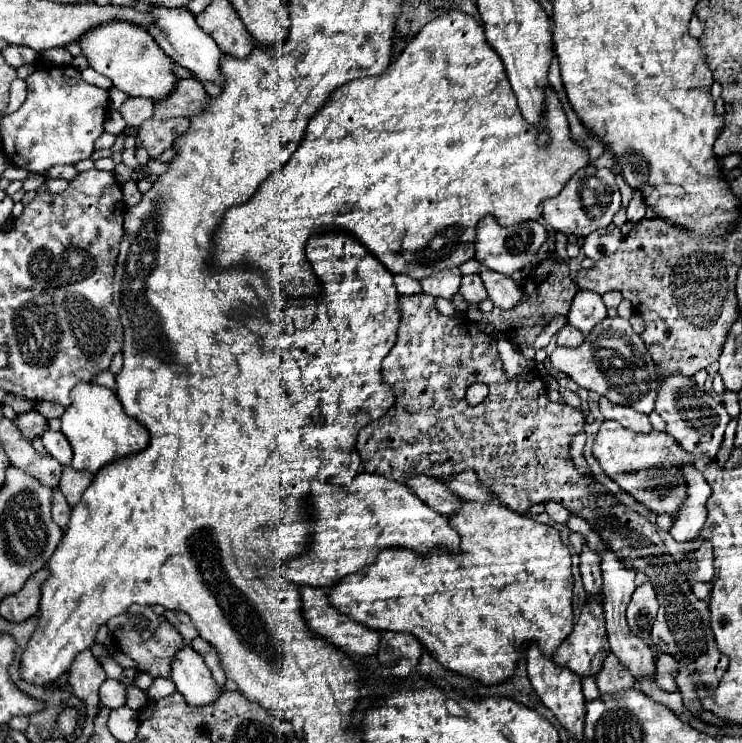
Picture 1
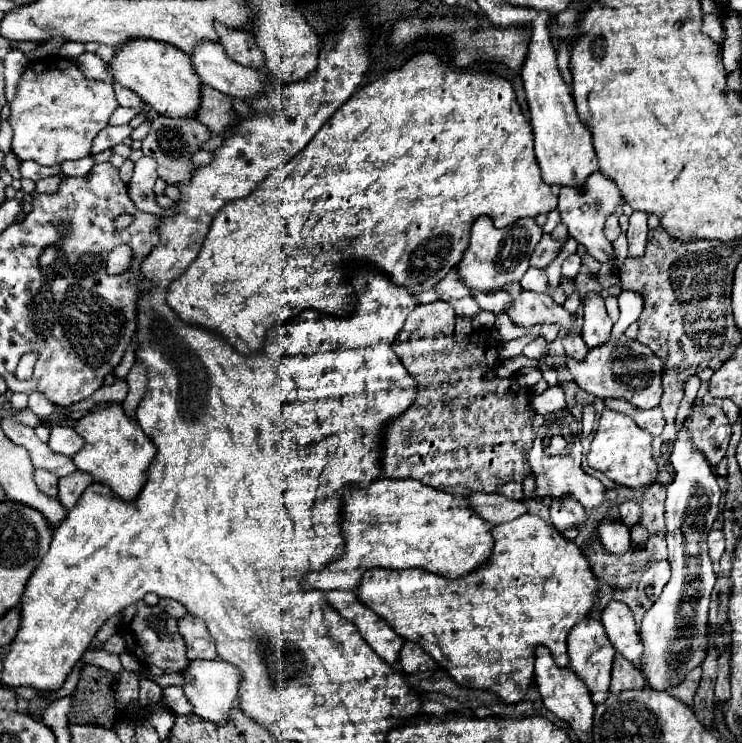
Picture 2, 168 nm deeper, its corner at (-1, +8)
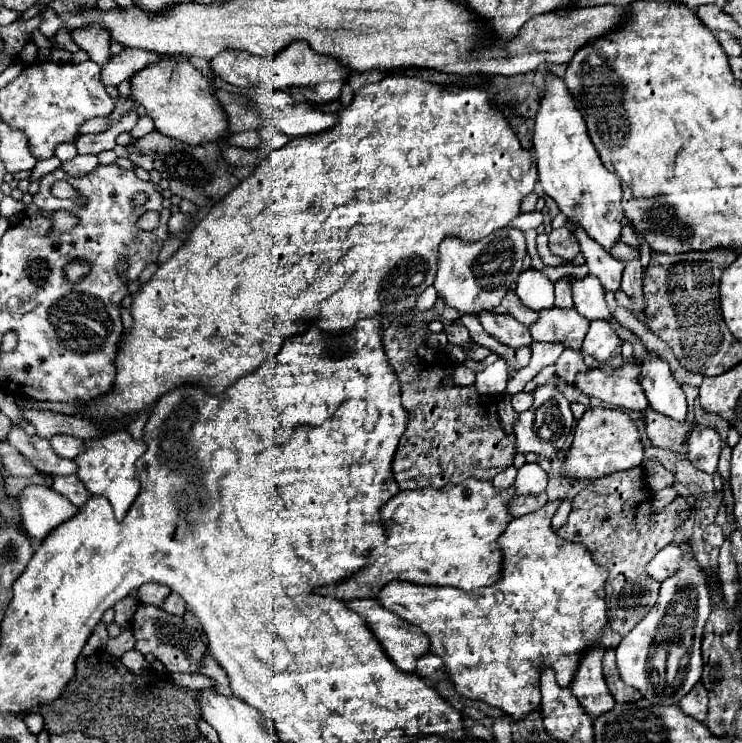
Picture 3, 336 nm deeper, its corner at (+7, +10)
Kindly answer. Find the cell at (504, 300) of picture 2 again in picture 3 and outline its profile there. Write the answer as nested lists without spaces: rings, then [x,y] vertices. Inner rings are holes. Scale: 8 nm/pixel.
[[[487,311],[487,313],[479,313],[479,321],[489,335],[493,335],[495,339],[499,339],[501,343],[505,343],[513,349],[519,349],[519,347],[525,347],[525,345],[533,343],[527,327],[521,325],[511,315],[501,315],[501,313]]]

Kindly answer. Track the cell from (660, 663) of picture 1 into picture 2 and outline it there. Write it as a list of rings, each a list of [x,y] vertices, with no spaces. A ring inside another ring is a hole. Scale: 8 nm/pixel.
[[[697,667],[697,669],[693,671],[693,679],[687,677],[679,687],[669,689],[669,693],[671,693],[673,697],[677,697],[679,701],[687,703],[687,705],[693,705],[693,697],[695,697],[695,691],[697,691],[697,687],[699,687],[699,681],[701,681],[701,669]]]

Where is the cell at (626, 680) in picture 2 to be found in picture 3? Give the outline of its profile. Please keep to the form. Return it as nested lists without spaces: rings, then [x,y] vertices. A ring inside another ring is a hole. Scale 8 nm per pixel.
[[[619,675],[607,677],[607,687],[611,691],[611,695],[615,697],[615,701],[637,701],[641,699],[641,693],[635,687],[629,687],[623,683],[623,679]]]

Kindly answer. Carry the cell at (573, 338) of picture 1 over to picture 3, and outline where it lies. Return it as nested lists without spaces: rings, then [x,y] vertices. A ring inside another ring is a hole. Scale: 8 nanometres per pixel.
[[[565,349],[565,351],[561,353],[561,357],[557,359],[555,367],[557,367],[557,375],[559,375],[565,383],[569,383],[569,385],[575,383],[575,375],[577,375],[579,371],[587,371],[587,369],[589,369],[589,367],[585,365],[583,357],[581,357],[581,351],[577,351],[577,349]]]

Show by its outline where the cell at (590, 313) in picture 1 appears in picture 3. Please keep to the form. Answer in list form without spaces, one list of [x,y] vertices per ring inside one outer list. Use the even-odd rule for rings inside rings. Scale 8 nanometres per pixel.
[[[589,321],[589,331],[583,339],[581,351],[587,355],[593,355],[597,361],[607,361],[611,359],[611,355],[619,345],[621,345],[621,339],[609,327],[607,321]]]

